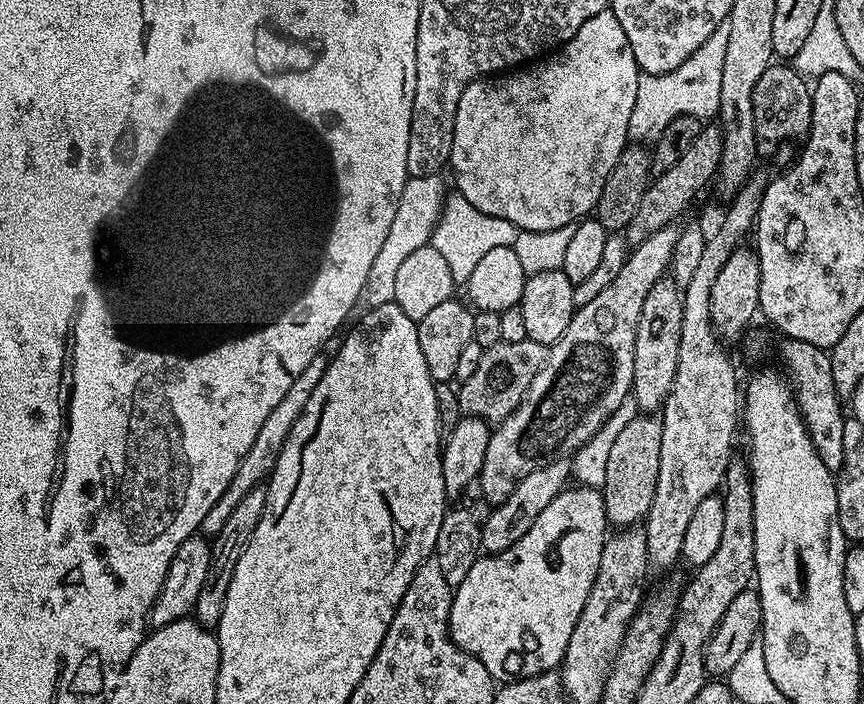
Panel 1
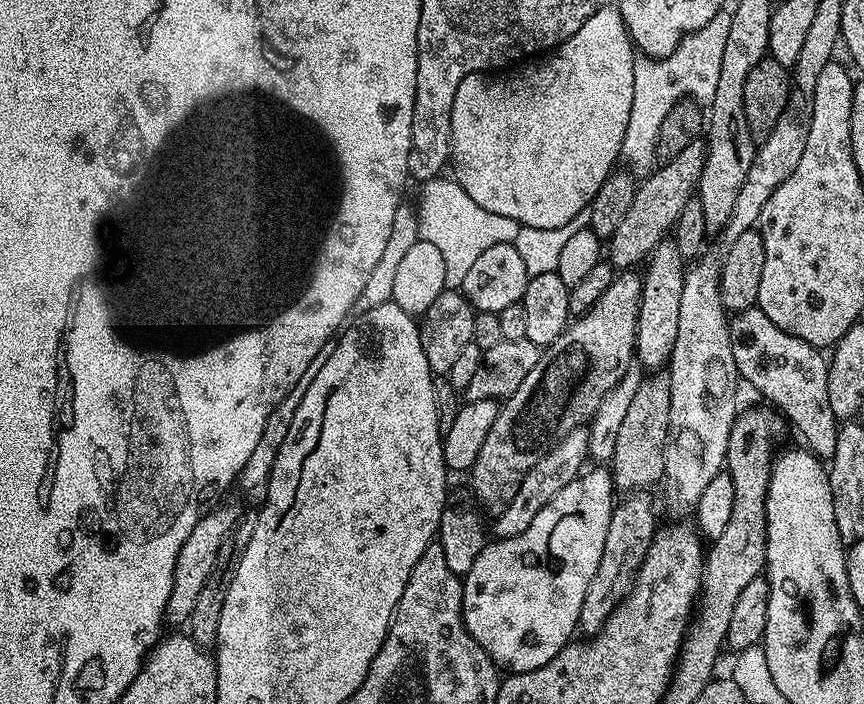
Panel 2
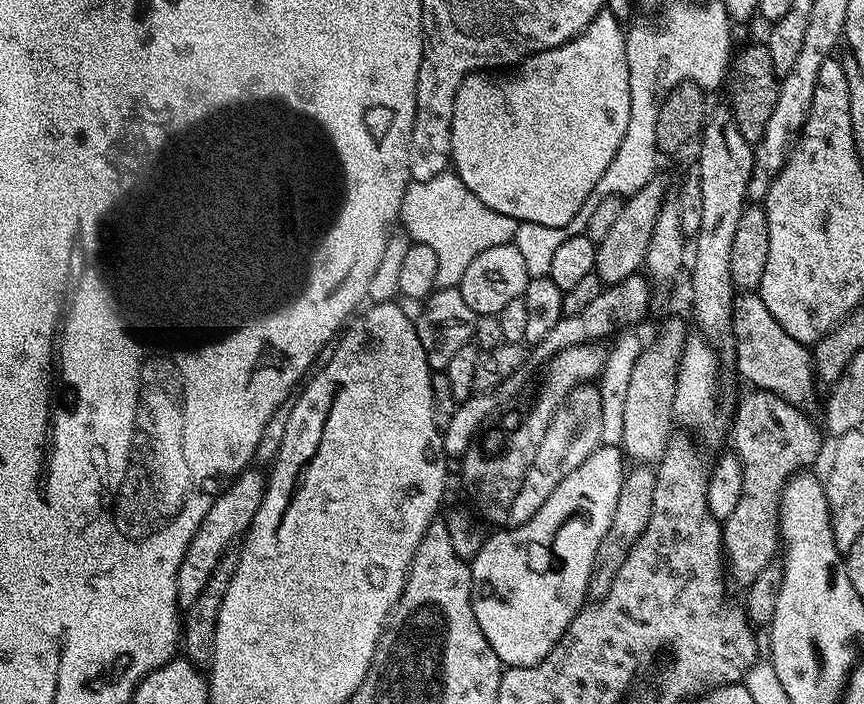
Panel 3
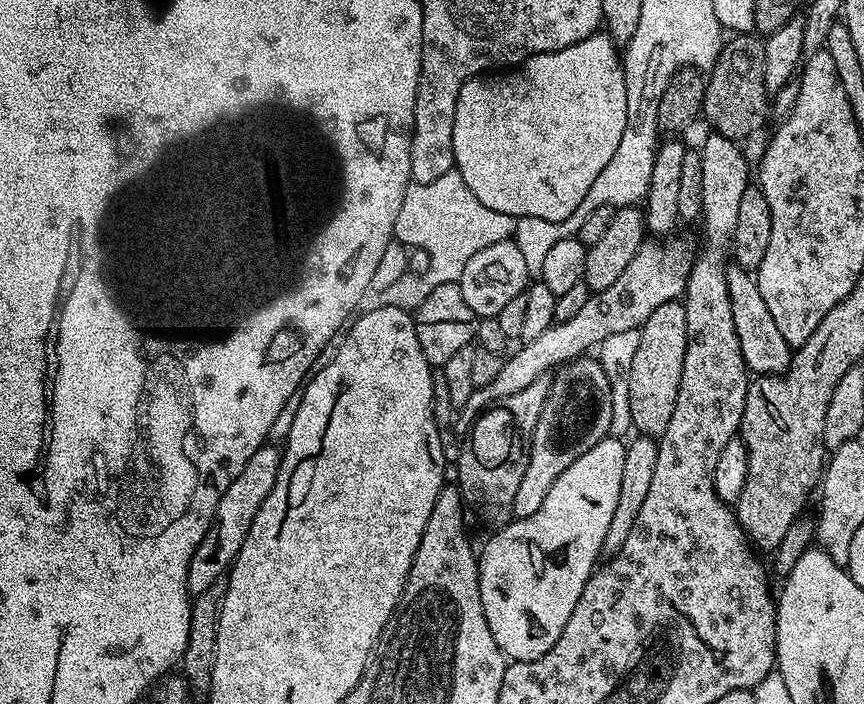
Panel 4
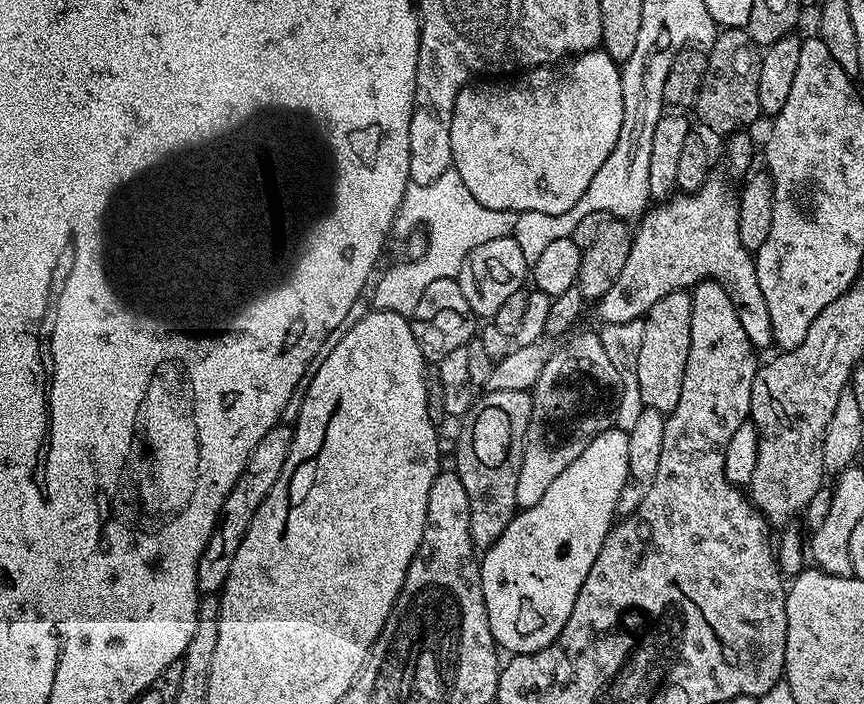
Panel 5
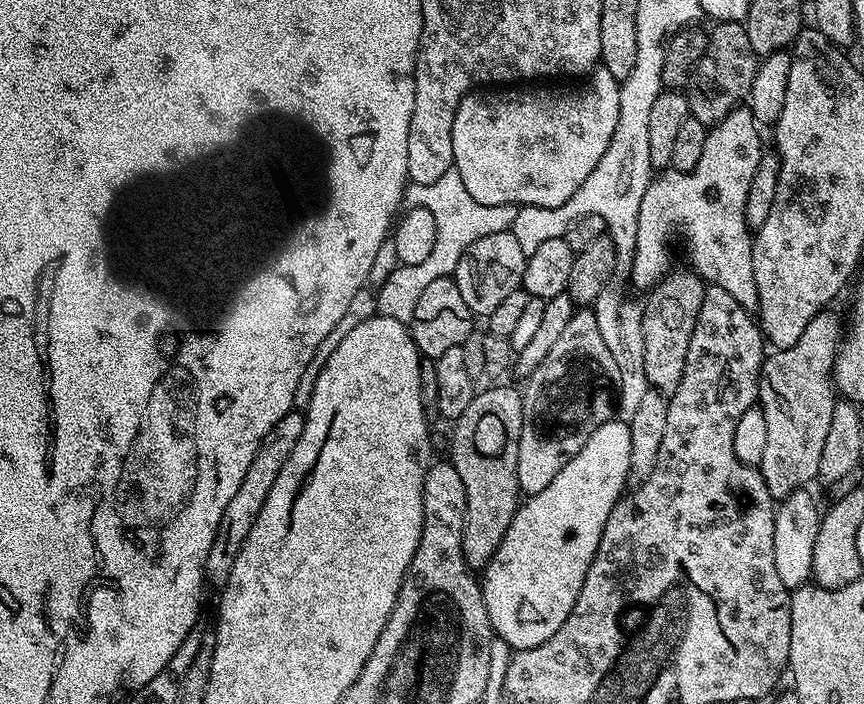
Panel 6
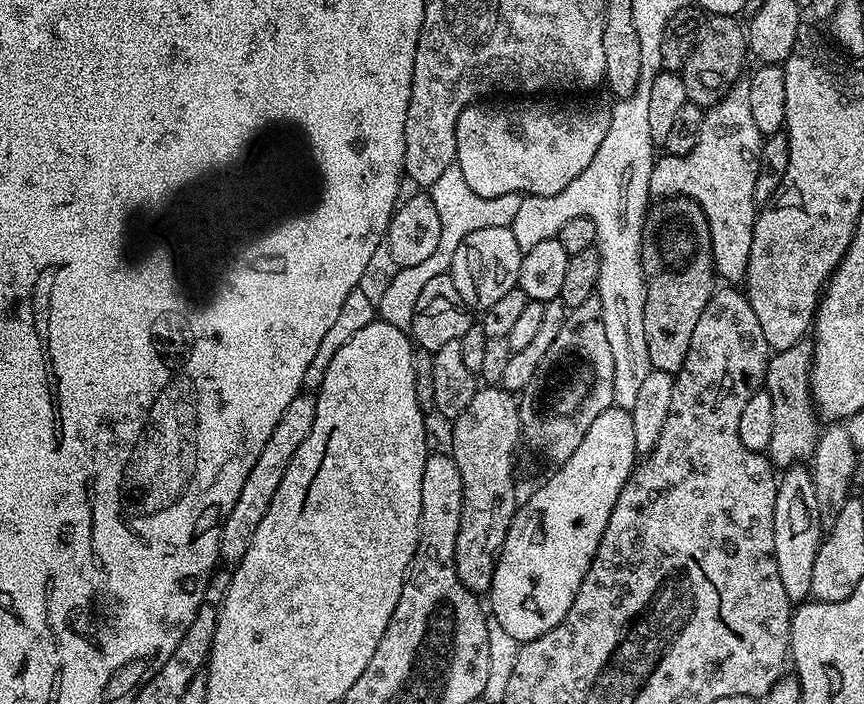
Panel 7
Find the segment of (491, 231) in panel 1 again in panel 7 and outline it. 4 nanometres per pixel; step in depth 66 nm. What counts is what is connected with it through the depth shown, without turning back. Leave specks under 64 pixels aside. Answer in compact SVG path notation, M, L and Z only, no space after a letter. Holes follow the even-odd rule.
M456 163L448 167L438 177L438 182L430 185L430 195L441 222L441 237L434 254L430 258L423 259L418 266L406 266L394 274L394 280L387 287L378 305L379 319L385 320L390 326L408 330L412 327L414 318L414 306L418 306L418 297L422 295L422 289L430 278L438 278L445 275L452 267L454 250L466 238L466 234L474 234L474 230L486 230L486 226L502 226L511 228L514 222L514 214L518 214L518 206L522 206L524 197L520 193L502 194L498 198L482 198L466 186L466 178L462 178L462 170Z

